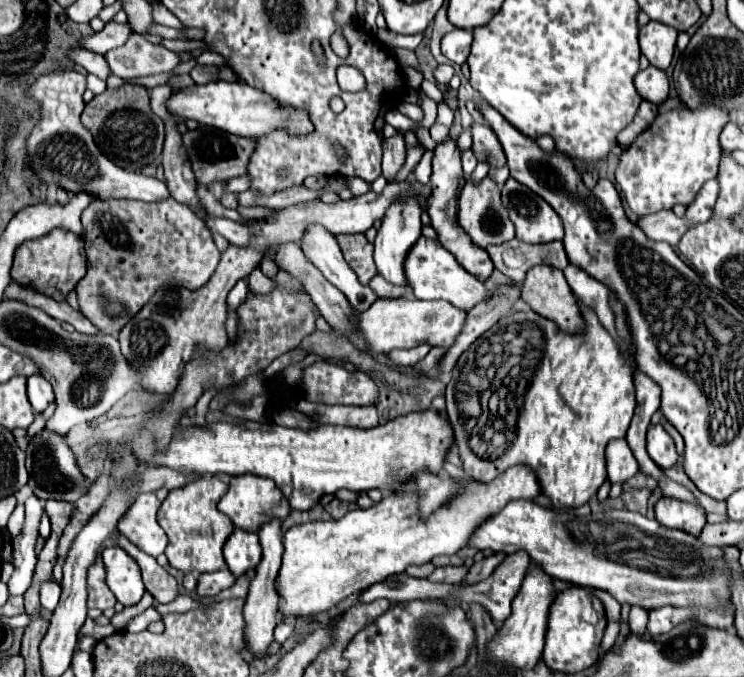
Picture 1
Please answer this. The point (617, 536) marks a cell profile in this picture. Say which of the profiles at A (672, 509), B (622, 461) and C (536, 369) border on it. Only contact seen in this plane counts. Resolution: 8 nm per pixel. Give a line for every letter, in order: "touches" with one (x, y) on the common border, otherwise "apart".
A: touches (674, 528)
B: apart
C: touches (558, 511)

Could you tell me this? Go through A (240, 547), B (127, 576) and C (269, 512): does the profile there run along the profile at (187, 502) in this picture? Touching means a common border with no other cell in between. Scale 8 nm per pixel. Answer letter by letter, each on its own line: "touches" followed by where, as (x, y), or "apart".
A: touches (223, 546)
B: apart
C: touches (223, 512)

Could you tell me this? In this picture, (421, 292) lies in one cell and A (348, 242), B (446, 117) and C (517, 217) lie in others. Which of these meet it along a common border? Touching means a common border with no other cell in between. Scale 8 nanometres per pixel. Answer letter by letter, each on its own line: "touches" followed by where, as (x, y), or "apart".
A: apart
B: apart
C: apart

